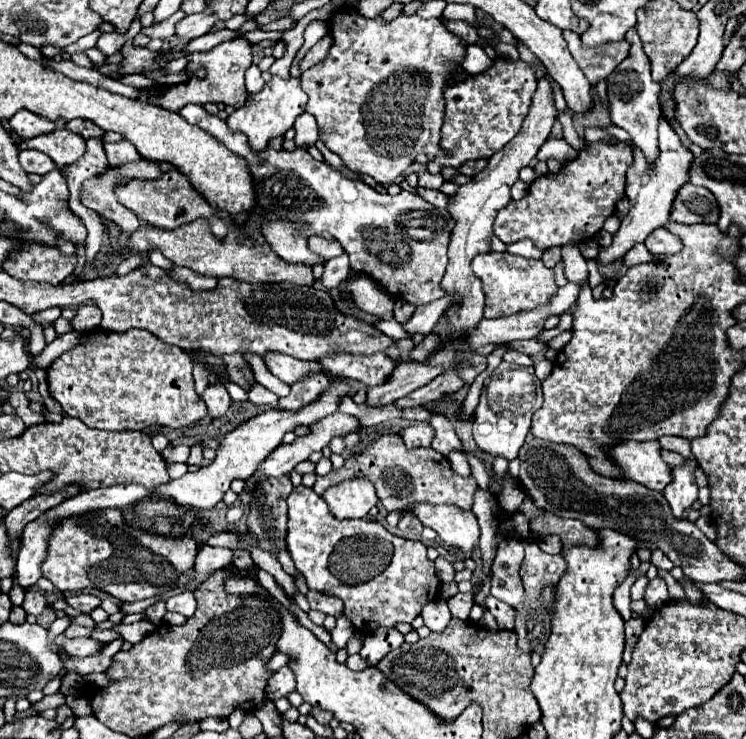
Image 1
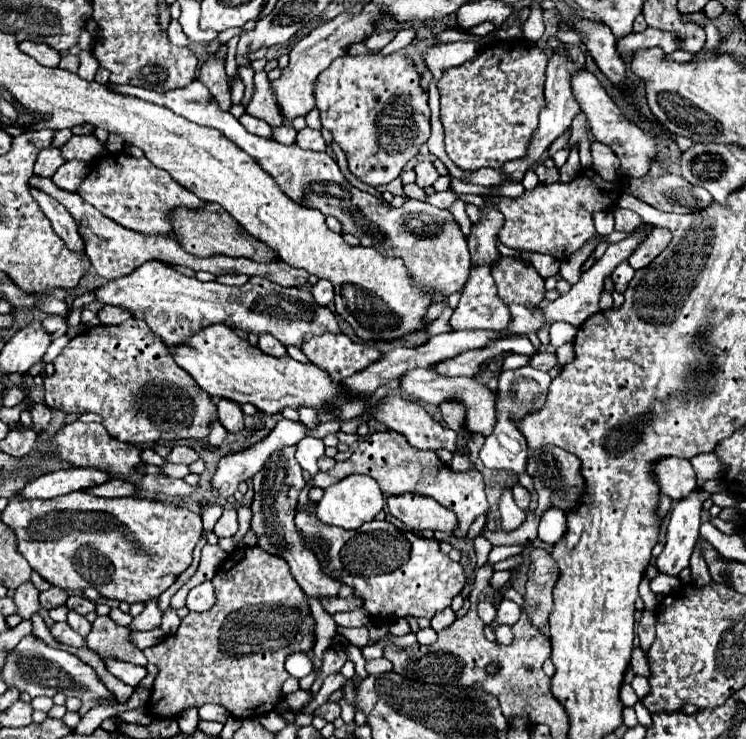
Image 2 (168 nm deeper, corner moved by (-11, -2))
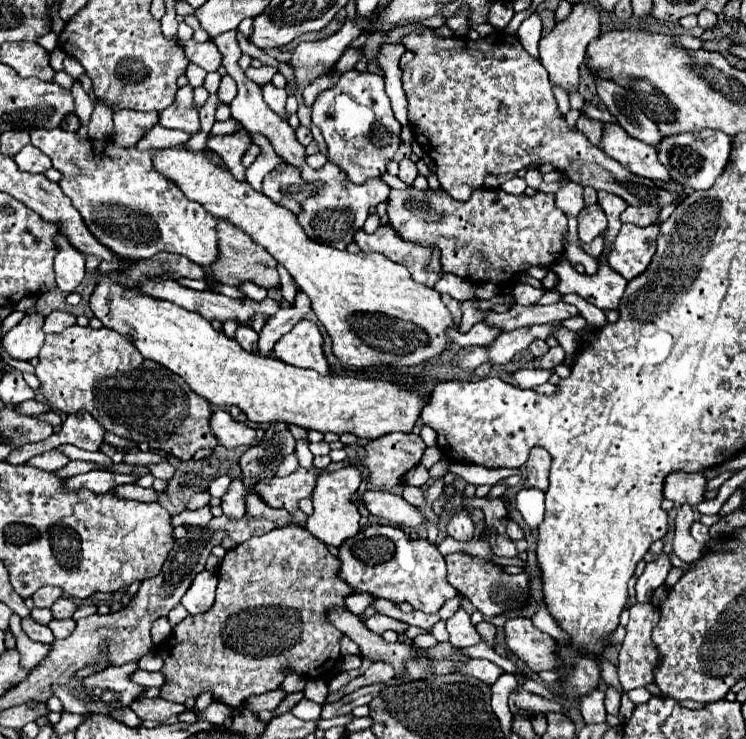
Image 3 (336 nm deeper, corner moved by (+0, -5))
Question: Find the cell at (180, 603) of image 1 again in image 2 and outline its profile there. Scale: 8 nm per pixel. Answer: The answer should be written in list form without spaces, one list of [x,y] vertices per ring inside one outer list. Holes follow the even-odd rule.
[[[203,582],[199,586],[195,586],[189,596],[187,596],[187,608],[191,612],[203,612],[209,610],[215,604],[215,588],[211,582]]]

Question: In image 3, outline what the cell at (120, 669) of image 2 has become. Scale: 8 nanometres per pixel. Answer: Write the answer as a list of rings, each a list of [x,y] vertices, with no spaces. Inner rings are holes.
[[[134,671],[132,673],[132,681],[142,685],[142,687],[160,687],[164,683],[162,673],[150,673],[150,671]]]

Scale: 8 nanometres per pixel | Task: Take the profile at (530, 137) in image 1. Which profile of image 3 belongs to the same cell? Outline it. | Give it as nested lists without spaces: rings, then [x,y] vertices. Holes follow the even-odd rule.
[[[588,1],[576,3],[572,7],[570,17],[566,21],[558,23],[546,37],[540,39],[540,59],[542,59],[542,65],[546,67],[546,71],[550,73],[552,87],[562,87],[566,93],[578,91],[580,63],[584,61],[586,47],[592,39],[596,39],[600,35],[598,17],[600,17],[600,11],[592,3],[588,3]]]

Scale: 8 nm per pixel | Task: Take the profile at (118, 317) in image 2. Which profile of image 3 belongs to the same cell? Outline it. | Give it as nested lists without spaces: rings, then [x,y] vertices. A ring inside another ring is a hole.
[[[100,279],[90,297],[94,315],[114,331],[134,337],[144,359],[152,359],[180,375],[190,389],[218,407],[238,407],[254,423],[284,421],[320,433],[354,433],[376,439],[394,431],[412,433],[414,423],[426,405],[426,397],[388,381],[354,379],[342,375],[322,377],[316,371],[288,367],[274,357],[244,351],[234,339],[216,331],[212,323],[170,301],[138,295],[120,283]]]

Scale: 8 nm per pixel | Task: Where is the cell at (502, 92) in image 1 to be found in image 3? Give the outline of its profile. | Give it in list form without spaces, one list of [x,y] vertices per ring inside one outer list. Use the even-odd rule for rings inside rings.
[[[432,29],[416,31],[402,39],[402,43],[416,51],[416,59],[412,59],[402,69],[402,85],[408,95],[408,119],[412,123],[412,131],[416,141],[422,149],[432,157],[438,165],[438,181],[442,189],[456,201],[464,201],[470,193],[482,187],[486,175],[504,175],[504,173],[518,173],[522,167],[538,165],[538,163],[552,163],[556,169],[566,171],[570,181],[582,187],[604,189],[622,197],[628,205],[650,205],[650,207],[664,207],[668,203],[682,203],[686,193],[664,193],[664,199],[658,195],[660,187],[656,187],[650,179],[630,173],[628,169],[620,167],[614,159],[604,155],[600,147],[592,145],[582,131],[576,131],[566,125],[560,117],[556,99],[552,93],[552,85],[548,81],[548,71],[540,63],[540,59],[532,57],[516,35],[494,31],[486,39],[472,41],[470,47],[464,45],[460,39],[454,37],[436,37]]]

